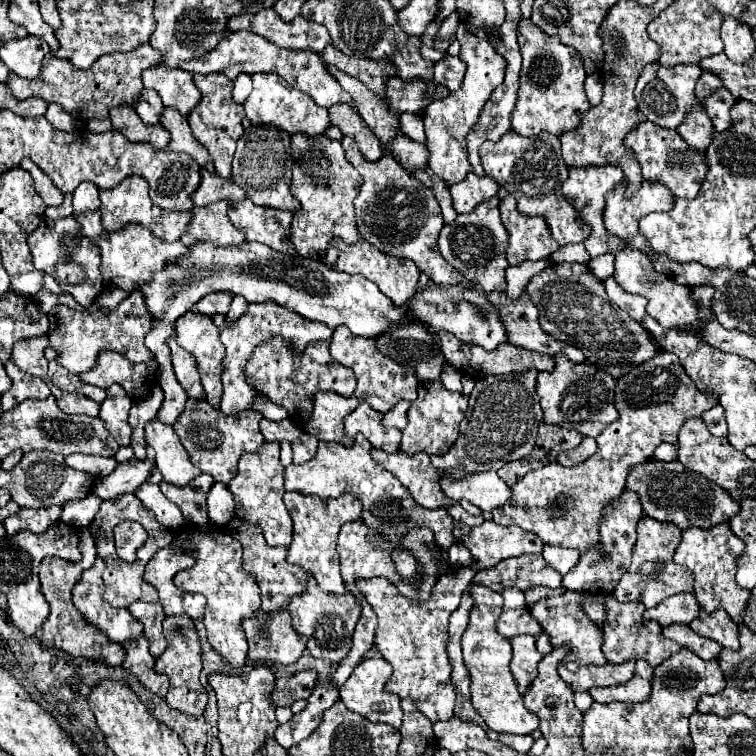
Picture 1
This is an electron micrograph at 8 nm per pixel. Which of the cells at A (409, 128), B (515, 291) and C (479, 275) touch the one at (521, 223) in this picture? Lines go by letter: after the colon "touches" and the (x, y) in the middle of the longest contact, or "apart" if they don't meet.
A: apart
B: touches (529, 260)
C: touches (504, 229)

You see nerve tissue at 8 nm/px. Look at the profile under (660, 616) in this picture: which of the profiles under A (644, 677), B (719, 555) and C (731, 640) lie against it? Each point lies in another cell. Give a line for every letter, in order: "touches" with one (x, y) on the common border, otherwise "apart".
A: apart
B: touches (696, 601)
C: touches (695, 617)

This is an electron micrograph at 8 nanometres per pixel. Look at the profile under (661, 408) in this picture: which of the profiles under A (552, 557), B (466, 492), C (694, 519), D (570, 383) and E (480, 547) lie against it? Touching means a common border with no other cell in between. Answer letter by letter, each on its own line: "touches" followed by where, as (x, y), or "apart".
A: touches (563, 547)
B: touches (506, 502)
C: touches (632, 466)
D: touches (614, 407)
E: touches (520, 527)

